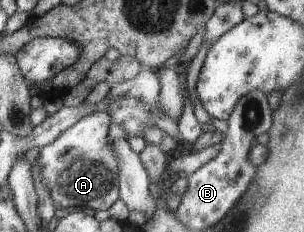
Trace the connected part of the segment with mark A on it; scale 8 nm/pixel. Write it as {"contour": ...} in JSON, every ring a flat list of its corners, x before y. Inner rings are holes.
{"contour":[[95,110,39,149,35,162,40,166,40,182,50,194,55,208,70,206,92,213,107,210,119,198,118,168,112,150,114,142,108,138,110,123,110,116,106,112]]}

